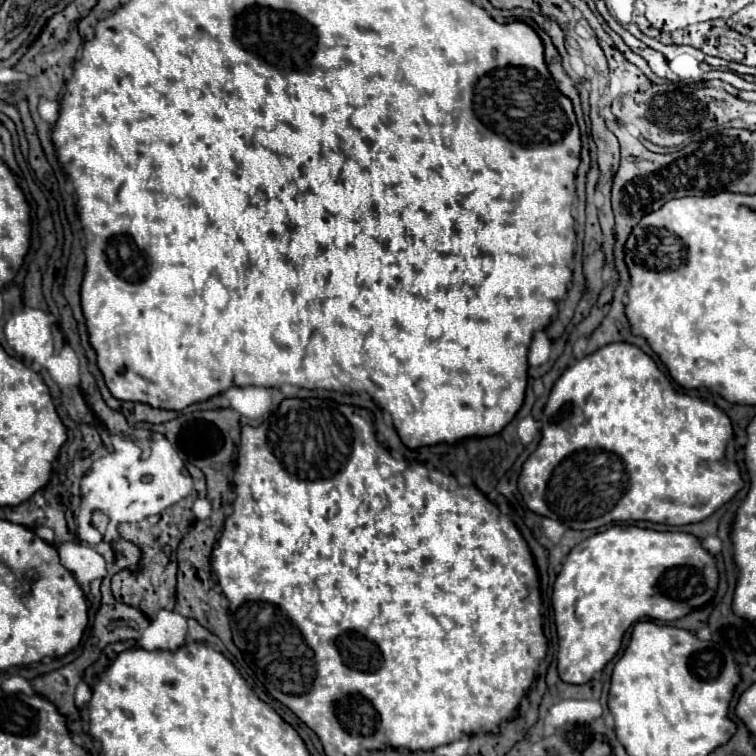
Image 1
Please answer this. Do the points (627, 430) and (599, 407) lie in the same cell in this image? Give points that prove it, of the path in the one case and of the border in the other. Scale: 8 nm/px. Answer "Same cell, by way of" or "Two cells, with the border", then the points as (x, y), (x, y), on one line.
Same cell, by way of (629, 425), (615, 418), (613, 406), (611, 397)

